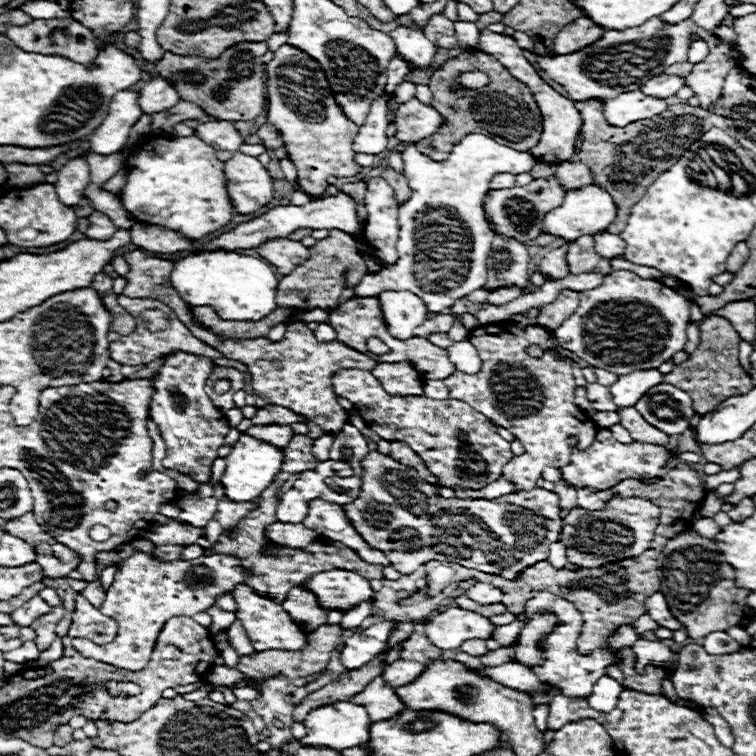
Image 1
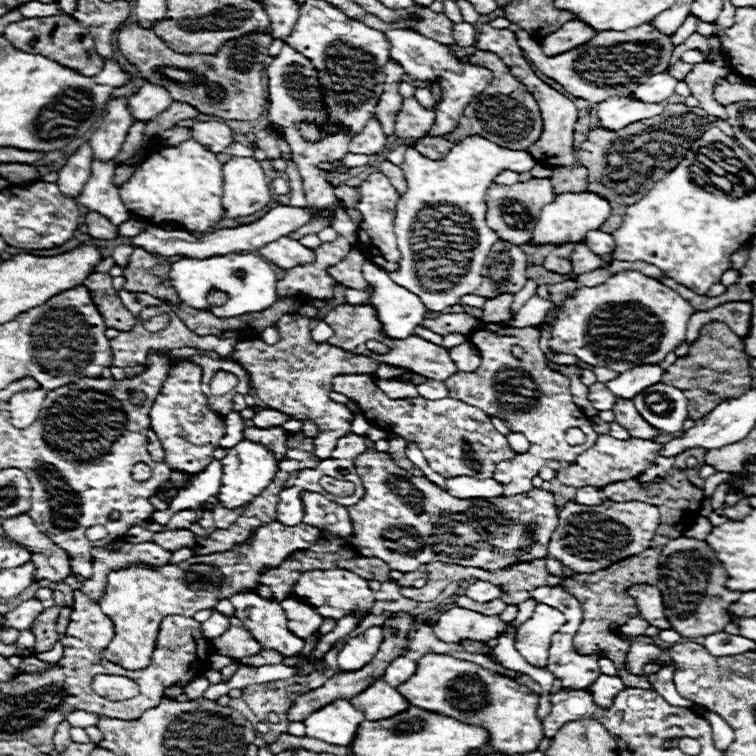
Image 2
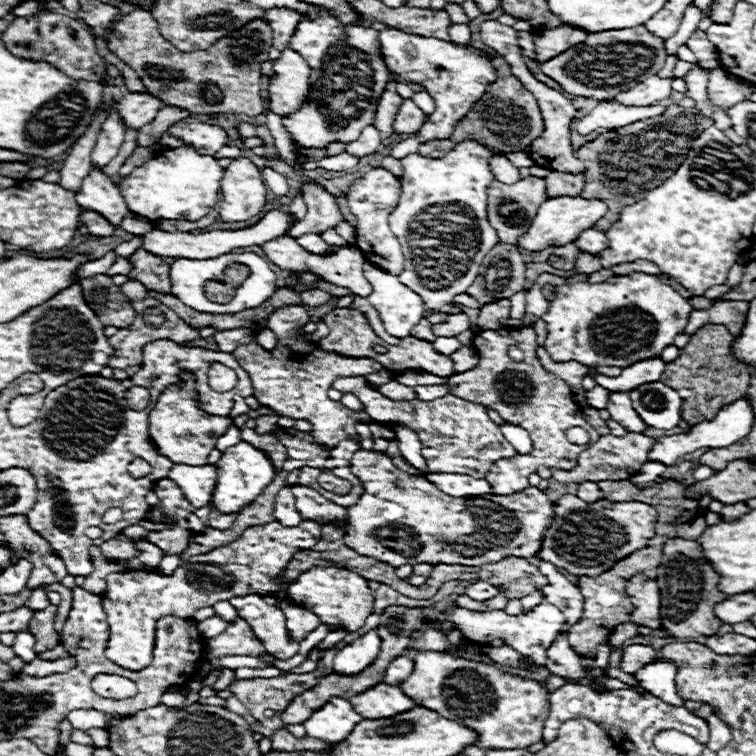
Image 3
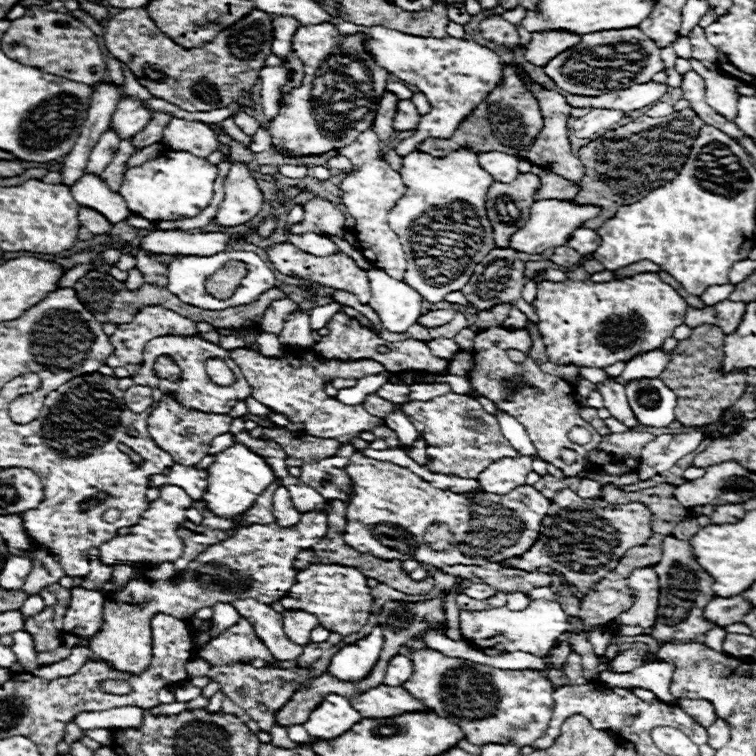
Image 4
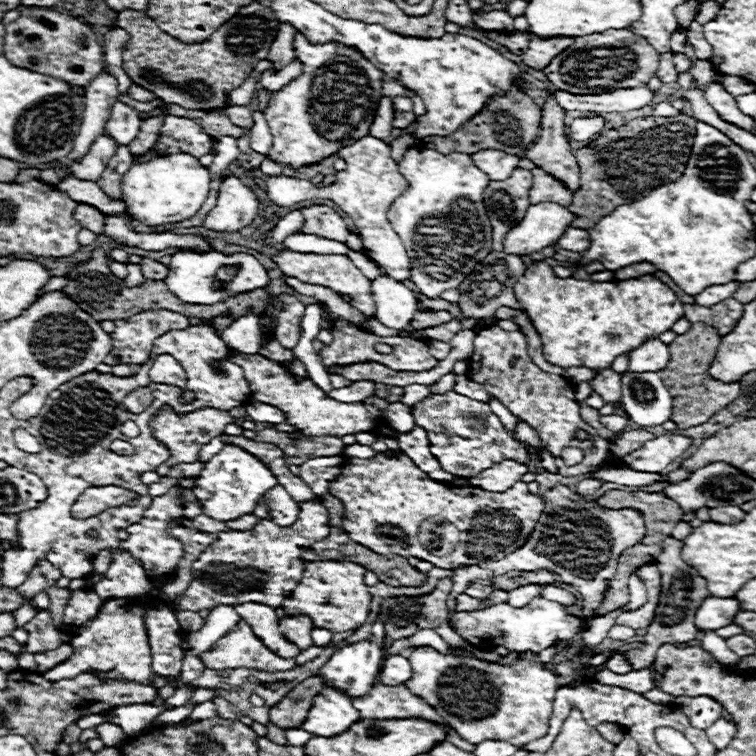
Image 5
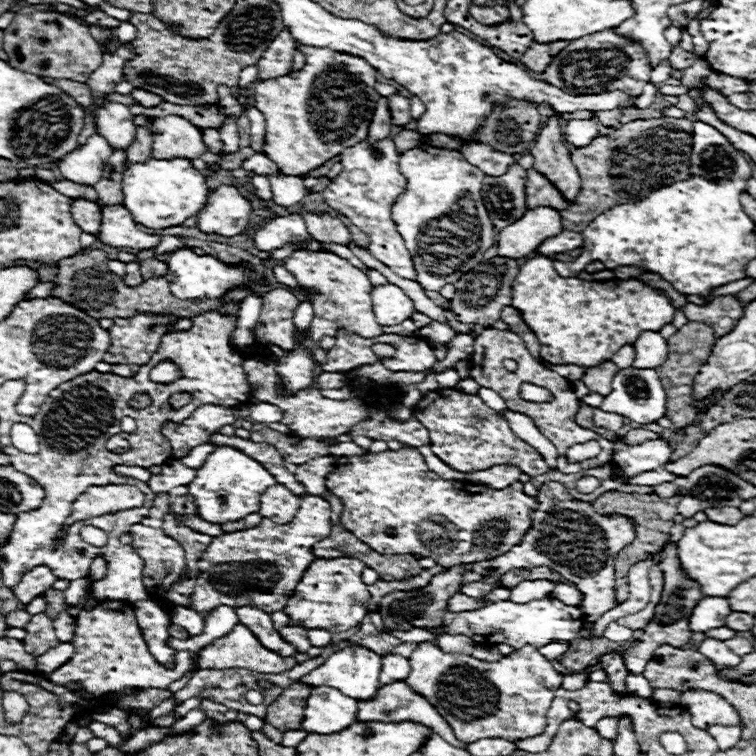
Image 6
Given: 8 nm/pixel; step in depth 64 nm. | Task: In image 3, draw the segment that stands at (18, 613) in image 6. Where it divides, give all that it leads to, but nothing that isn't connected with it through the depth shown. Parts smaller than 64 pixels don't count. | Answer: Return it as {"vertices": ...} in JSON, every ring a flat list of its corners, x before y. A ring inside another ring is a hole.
{"vertices":[[39,588,32,592,32,596,28,599,25,605,34,611,39,611,49,606,50,602,46,592,42,588]]}

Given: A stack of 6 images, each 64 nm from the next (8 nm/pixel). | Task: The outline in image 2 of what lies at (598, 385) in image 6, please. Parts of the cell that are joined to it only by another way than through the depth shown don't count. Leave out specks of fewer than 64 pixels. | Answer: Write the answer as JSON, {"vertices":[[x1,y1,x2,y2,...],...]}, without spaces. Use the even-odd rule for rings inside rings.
{"vertices":[[616,400,614,414,616,414,616,422,620,426,624,426,630,432,630,436,634,436,634,438,656,440,656,436,660,434,654,426,648,426,648,422,644,422,644,418,638,414,638,410,634,410,632,402]]}

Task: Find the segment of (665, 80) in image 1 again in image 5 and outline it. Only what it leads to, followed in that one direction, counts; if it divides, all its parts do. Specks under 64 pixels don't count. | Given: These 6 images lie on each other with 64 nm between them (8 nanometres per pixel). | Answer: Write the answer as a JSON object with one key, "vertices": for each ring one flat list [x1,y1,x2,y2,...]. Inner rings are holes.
{"vertices":[[646,86,612,90,604,94,568,94,562,90,554,94,564,110,582,110,582,112,596,112,596,114,640,110,648,106,656,96,656,92,648,90]]}

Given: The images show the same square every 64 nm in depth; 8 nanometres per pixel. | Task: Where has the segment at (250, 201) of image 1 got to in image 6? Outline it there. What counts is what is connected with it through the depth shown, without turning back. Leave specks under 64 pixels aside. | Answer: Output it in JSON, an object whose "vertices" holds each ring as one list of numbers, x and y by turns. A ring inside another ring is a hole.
{"vertices":[[222,184,198,214,198,228,208,234,236,236,250,224,250,214,250,200,242,196,234,184]]}

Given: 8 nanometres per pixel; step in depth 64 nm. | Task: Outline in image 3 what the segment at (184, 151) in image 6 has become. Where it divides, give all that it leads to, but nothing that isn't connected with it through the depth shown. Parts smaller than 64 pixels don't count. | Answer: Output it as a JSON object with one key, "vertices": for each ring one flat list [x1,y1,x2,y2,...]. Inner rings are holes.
{"vertices":[[176,122,172,128,168,128,170,134,184,138,184,144,196,146,200,154,216,154,222,146,226,146,228,134,224,128,216,124,206,124,206,122,196,122,196,124,182,124]]}

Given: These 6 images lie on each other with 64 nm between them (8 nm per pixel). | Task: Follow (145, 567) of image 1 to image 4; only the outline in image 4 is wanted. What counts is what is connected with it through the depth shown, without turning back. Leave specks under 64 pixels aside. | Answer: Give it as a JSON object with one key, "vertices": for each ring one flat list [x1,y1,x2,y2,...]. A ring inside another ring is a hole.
{"vertices":[[308,512,302,514,300,522,296,526,290,528,282,528,276,522,272,524,252,524,248,528,240,528,232,538,208,546,194,562,190,562,190,570,194,572,192,576,184,576,182,578,172,578,172,580,144,580,142,576,132,578,122,590,116,590,112,594,108,594,104,598,104,626,102,632,90,642,90,646,76,646,72,650,72,656,56,662,56,664,48,664,48,666,38,666,34,668,30,674,40,676,40,678,60,678,60,676,68,676,74,674,76,670,80,670,80,666,86,662,88,656,96,656,106,660,110,666,114,666,116,670,124,670,124,672,132,672,132,674,140,674,150,666,152,660,152,628,150,628,150,620,156,614,172,614,178,618,188,618,192,616,196,610,204,608,204,606,214,606,216,602,232,602,236,598,256,598,260,602,276,602,282,600,284,594,288,594,288,590,292,588,292,582,296,582,296,570,292,568,294,558,300,550,308,550,314,544,318,544,324,536,326,536,326,514,324,512]]}

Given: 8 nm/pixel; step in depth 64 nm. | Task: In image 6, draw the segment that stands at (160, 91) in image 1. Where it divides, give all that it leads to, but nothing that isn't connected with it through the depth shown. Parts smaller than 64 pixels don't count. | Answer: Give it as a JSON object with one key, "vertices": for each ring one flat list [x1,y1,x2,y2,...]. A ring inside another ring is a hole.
{"vertices":[[110,102,106,104,106,108,98,110,96,118,98,118,98,134,104,136,114,150,126,148,134,140,138,126,134,124,134,114,130,112,128,106]]}

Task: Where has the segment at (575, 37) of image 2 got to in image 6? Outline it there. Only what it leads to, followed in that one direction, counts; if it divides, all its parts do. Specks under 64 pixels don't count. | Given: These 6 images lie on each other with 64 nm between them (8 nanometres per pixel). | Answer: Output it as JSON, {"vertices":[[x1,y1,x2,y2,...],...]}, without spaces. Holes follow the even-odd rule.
{"vertices":[[532,42,532,46,520,56,520,62,530,68,532,72,544,72,546,66,552,62,552,58,564,50,570,42,550,42,550,44,540,44]]}

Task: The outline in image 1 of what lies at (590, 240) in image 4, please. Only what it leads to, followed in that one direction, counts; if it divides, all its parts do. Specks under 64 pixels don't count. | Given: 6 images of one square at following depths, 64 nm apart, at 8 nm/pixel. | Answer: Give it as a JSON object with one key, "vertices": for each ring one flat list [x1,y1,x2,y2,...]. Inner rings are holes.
{"vertices":[[594,234,594,248,602,258,618,258,626,250,626,242,618,234]]}

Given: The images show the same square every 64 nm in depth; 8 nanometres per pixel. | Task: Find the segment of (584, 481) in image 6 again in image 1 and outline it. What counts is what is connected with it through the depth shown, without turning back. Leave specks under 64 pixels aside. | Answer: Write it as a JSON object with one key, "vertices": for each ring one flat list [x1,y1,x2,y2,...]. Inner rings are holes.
{"vertices":[[578,490,578,508,600,510,600,508,604,508,604,502,596,496,594,490]]}

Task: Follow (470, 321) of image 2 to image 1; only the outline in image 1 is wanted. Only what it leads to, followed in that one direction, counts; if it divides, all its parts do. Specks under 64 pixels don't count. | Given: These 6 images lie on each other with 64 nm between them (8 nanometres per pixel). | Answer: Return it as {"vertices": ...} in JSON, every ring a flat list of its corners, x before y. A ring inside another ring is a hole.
{"vertices":[[438,314,436,318,424,322,424,326,416,328,416,336,420,338,428,338,434,332,448,332,454,324,454,316,452,314]]}

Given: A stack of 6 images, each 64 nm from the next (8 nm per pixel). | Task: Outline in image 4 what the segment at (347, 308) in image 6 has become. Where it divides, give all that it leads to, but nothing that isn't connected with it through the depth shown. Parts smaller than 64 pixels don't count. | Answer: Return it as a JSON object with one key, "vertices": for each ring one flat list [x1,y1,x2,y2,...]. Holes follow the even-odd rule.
{"vertices":[[282,242,282,244,274,244,274,246,266,248,266,254,268,254,270,262,276,266,276,270,282,272,282,274,292,274,292,276,298,276,298,278,316,280,316,282,322,282,322,284,326,284,326,286,352,292,352,294,356,294,364,304,370,300,370,284,368,284,366,272,354,262,352,256,348,256,348,254,342,252,342,250,338,250,336,254,330,254,330,256,312,256,312,254,308,254,308,252,298,250,298,248,296,248,294,244,290,244,290,242]]}

